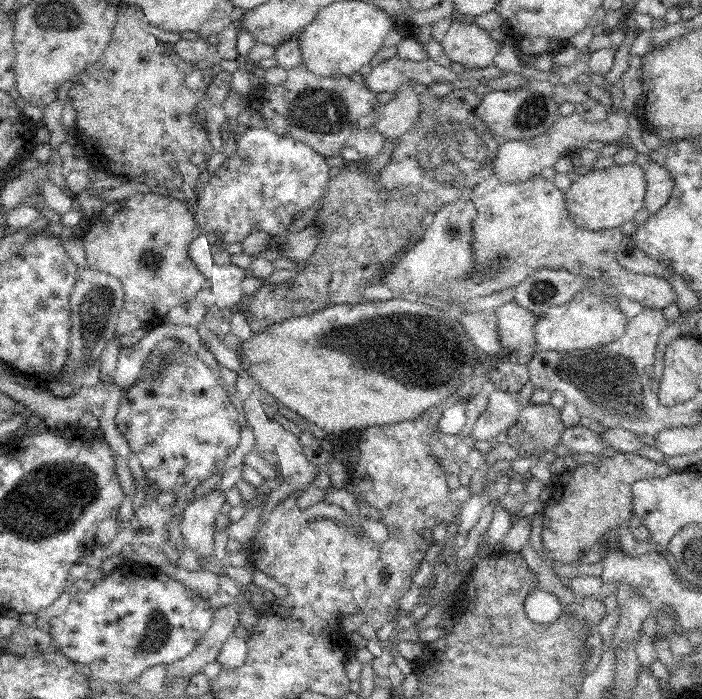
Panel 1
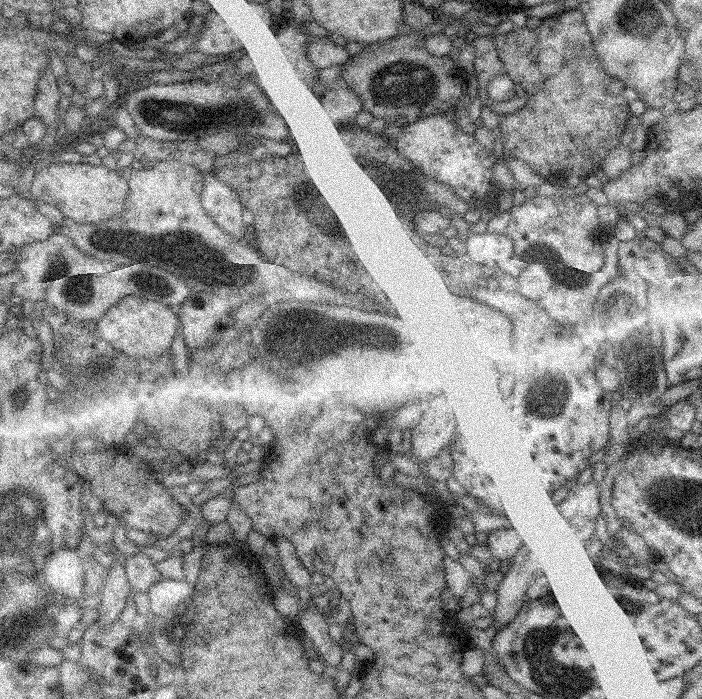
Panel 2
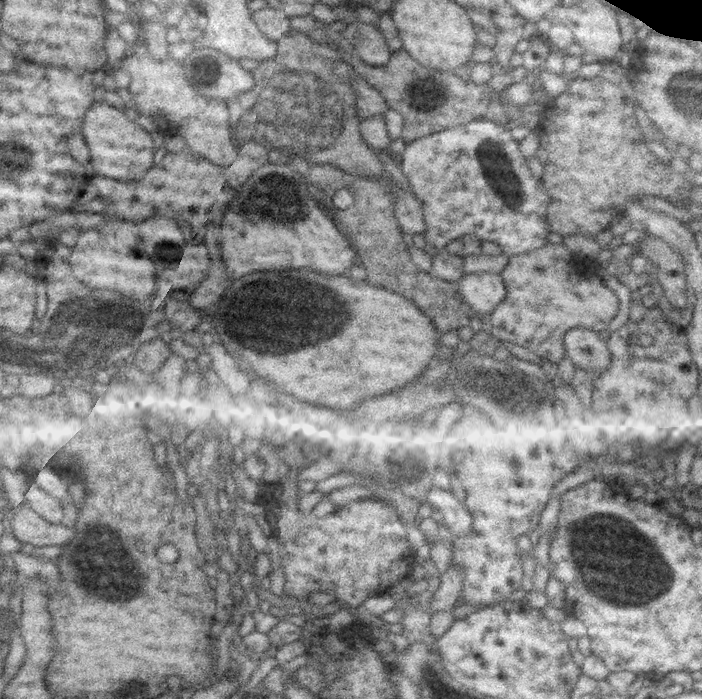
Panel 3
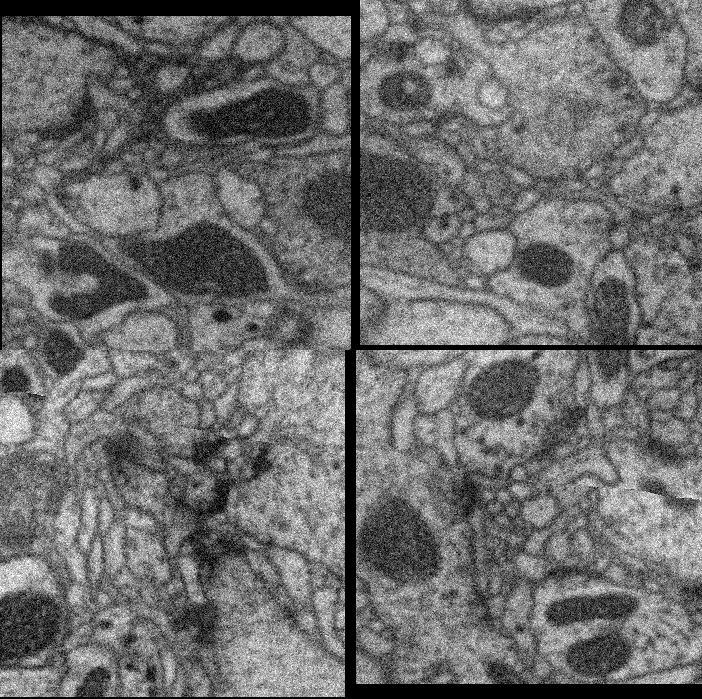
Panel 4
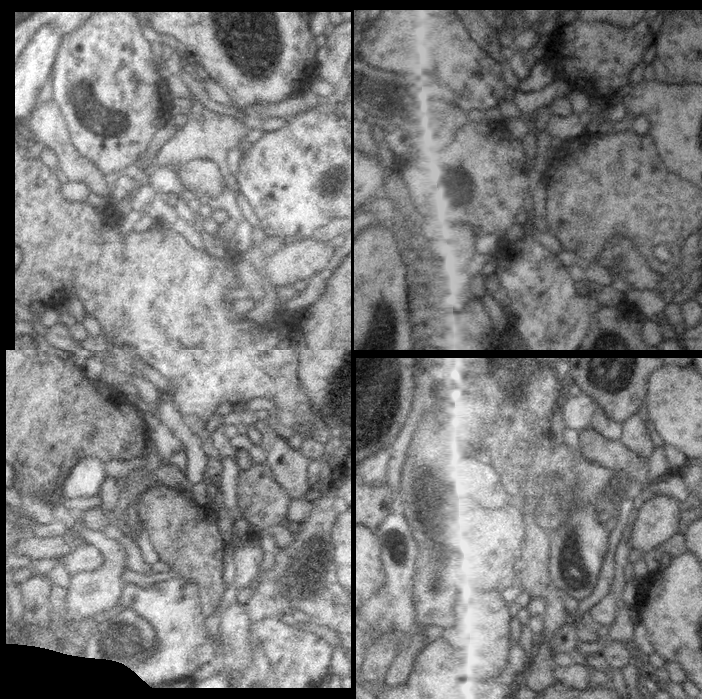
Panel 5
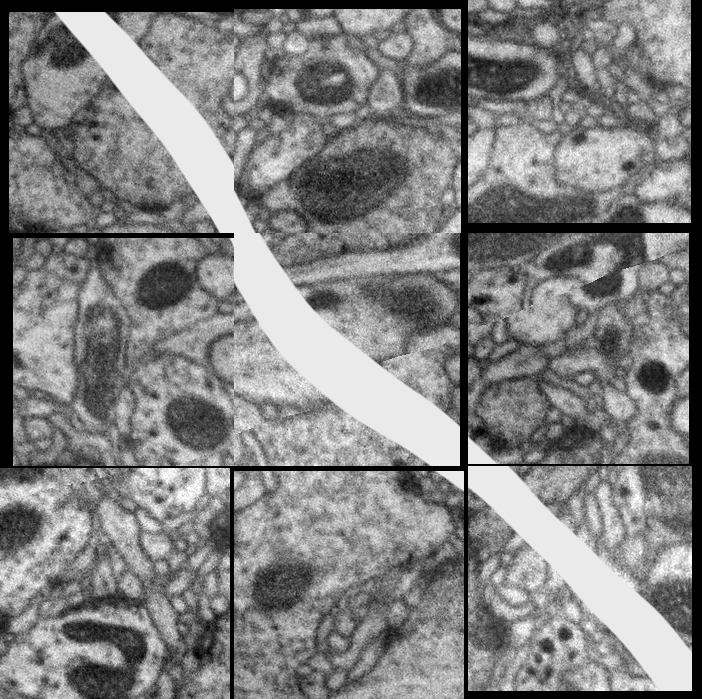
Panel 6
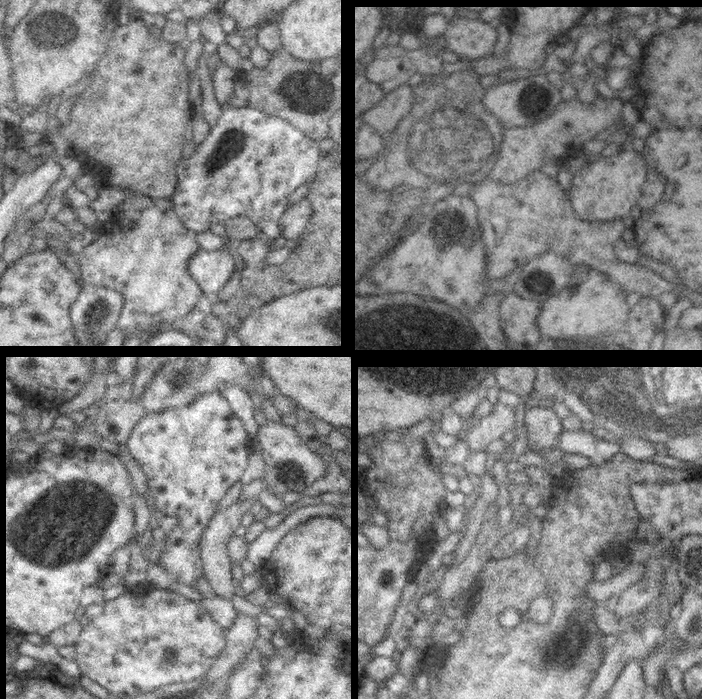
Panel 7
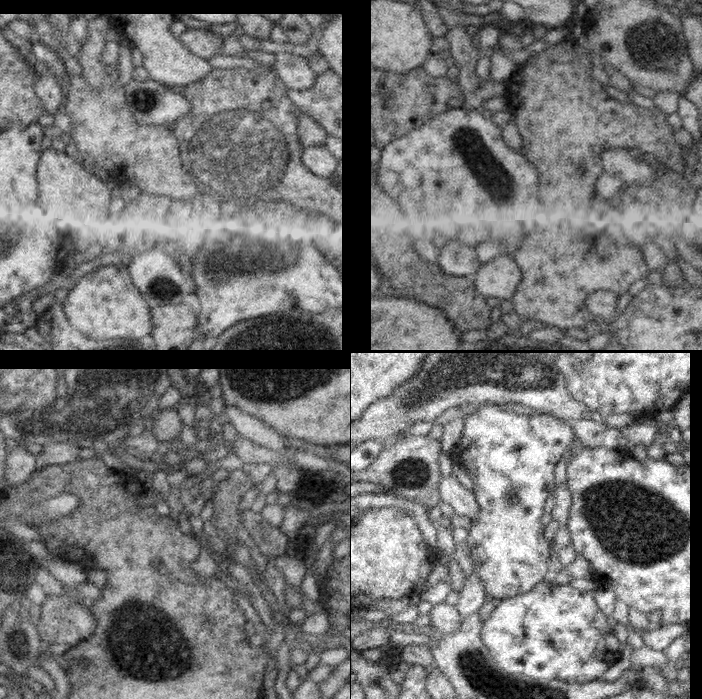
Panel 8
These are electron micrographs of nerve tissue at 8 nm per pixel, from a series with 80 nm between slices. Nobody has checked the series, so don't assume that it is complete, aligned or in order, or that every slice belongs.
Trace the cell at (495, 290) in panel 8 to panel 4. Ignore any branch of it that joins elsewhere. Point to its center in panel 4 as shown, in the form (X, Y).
(491, 251)

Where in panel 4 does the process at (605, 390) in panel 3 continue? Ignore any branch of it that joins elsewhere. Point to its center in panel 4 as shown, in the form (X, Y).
(685, 319)

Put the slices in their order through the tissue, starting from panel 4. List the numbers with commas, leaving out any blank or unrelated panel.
4, 6, 2, 5, 1, 7, 3, 8

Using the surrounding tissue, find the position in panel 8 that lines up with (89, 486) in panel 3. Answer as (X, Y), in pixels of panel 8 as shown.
(116, 571)

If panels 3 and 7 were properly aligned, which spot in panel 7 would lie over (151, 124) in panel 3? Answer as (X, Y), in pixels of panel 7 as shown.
(581, 160)

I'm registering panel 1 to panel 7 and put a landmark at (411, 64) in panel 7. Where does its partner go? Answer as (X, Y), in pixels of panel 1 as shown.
(414, 73)

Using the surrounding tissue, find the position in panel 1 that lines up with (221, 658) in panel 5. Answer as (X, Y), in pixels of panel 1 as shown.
(701, 446)

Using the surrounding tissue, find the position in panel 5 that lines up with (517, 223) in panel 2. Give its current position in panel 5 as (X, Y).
(493, 221)

